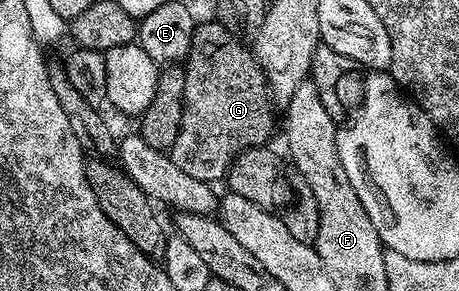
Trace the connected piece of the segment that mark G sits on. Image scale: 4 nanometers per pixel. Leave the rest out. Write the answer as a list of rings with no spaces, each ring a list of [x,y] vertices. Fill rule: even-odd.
[[[198,22],[193,29],[189,58],[184,60],[185,88],[183,89],[183,121],[179,137],[167,154],[187,173],[199,181],[213,185],[216,179],[224,180],[229,174],[233,158],[249,147],[259,147],[270,142],[273,135],[273,111],[275,104],[269,93],[269,82],[257,56],[233,32],[212,27],[209,23]]]

